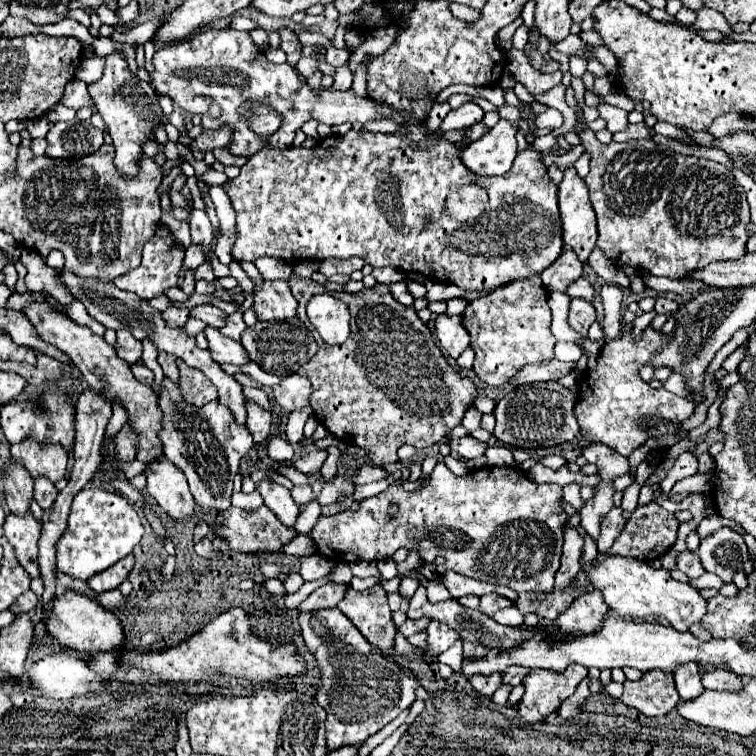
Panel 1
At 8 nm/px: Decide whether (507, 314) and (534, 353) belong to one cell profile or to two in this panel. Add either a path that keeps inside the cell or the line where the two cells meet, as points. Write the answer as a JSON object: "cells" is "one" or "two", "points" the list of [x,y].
{"cells":"one","points":[[532,353]]}

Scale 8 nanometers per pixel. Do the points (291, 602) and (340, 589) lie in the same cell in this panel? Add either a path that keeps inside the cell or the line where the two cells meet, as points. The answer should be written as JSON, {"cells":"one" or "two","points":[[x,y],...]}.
{"cells":"two","points":[[297,610],[298,605],[306,597],[309,597],[318,587],[324,585]]}

